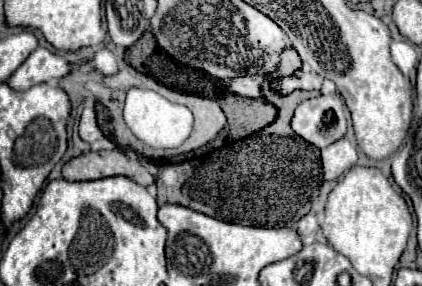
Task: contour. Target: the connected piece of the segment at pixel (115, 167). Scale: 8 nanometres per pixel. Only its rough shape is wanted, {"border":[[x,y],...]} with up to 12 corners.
{"border":[[88,151],[62,167],[68,181],[154,177],[124,151]]}

